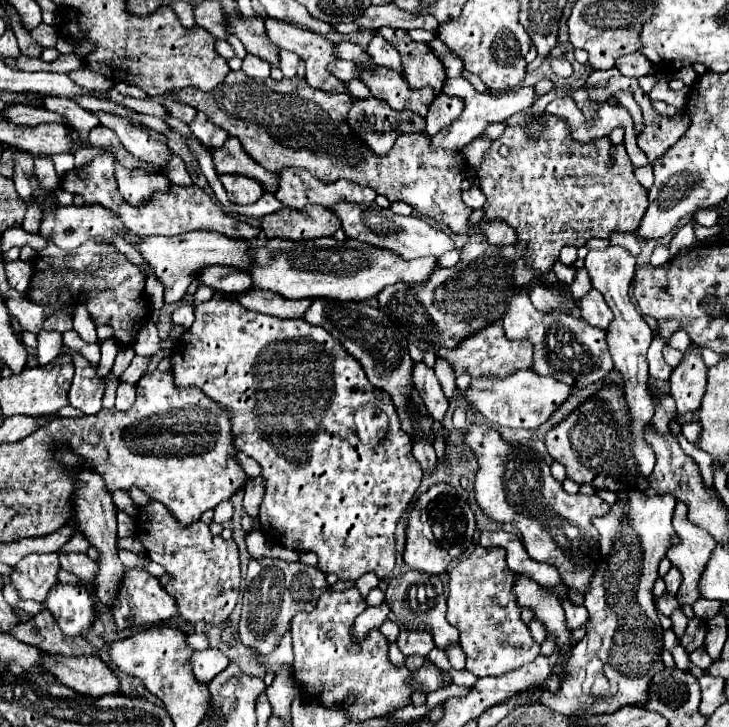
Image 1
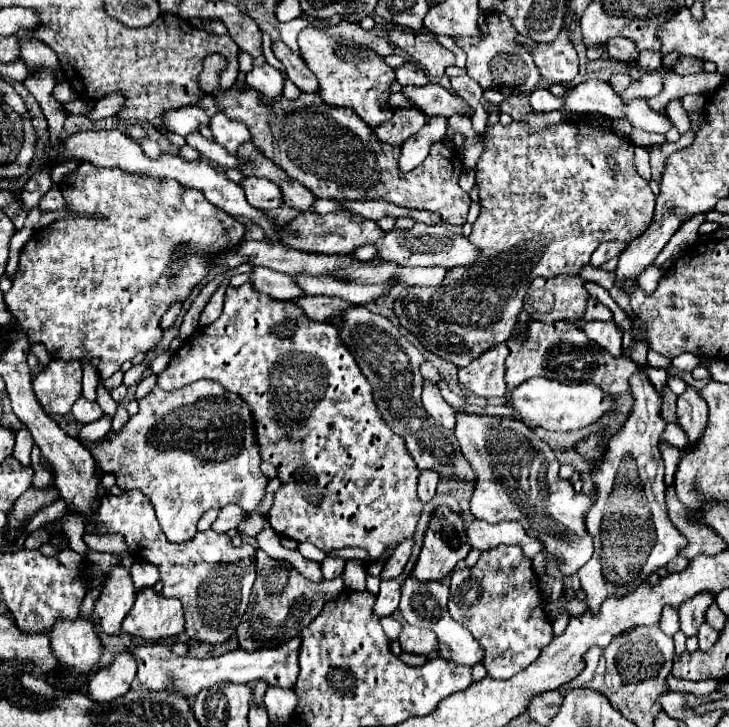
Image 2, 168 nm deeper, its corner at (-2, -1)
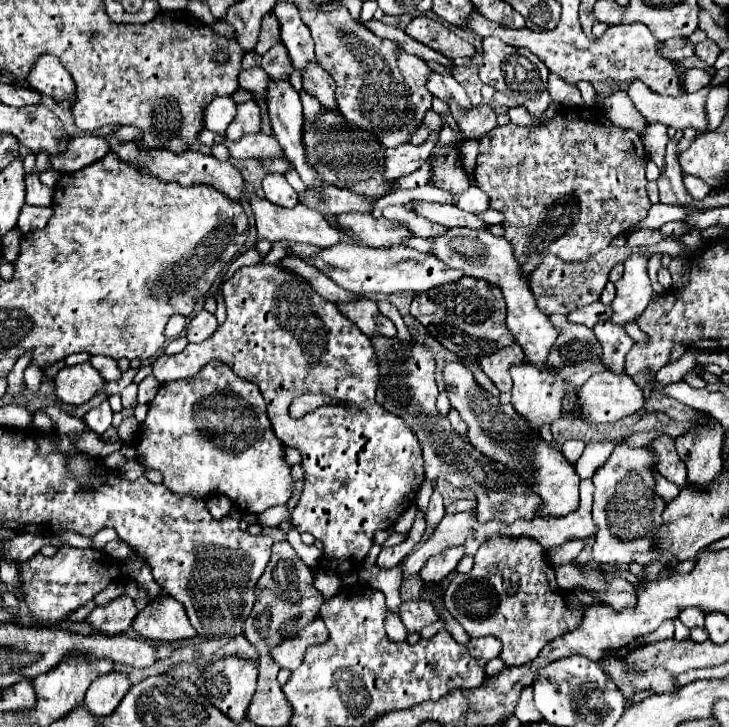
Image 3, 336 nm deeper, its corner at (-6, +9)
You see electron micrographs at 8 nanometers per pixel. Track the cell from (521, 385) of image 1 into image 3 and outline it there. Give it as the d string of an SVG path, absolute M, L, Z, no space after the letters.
M595 373L585 385L581 385L581 409L585 409L585 413L577 413L577 417L581 417L587 423L615 423L623 417L637 413L643 407L643 403L645 393L639 385L635 385L635 381L629 375Z

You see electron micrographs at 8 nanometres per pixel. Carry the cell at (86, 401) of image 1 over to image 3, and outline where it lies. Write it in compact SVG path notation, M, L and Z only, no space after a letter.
M103 401L99 407L91 409L91 411L85 415L85 423L87 423L97 435L103 435L103 433L111 427L111 417L113 417L113 411L111 411L109 403Z

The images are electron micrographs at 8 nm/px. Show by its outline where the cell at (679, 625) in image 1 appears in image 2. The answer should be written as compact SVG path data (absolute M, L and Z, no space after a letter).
M701 591L699 595L693 595L679 607L679 619L681 619L681 631L685 635L697 635L697 629L703 623L703 615L707 607L713 603L713 595L709 591Z

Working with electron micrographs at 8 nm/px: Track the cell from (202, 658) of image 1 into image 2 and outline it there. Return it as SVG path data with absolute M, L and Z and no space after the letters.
M293 637L275 649L261 649L261 651L229 651L217 659L197 659L197 657L179 657L171 651L167 643L143 645L135 647L133 653L139 663L137 679L149 691L163 691L173 689L185 697L195 697L201 689L207 689L215 683L249 683L249 681L267 681L273 687L291 689L297 681L297 651L301 639Z

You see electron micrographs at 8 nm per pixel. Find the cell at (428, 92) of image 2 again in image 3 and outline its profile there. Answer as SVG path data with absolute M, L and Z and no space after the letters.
M449 105L453 117L457 119L465 139L481 139L485 137L493 125L497 125L497 115L491 107L473 107L469 109L469 113L461 113L461 109L457 109L457 105Z

